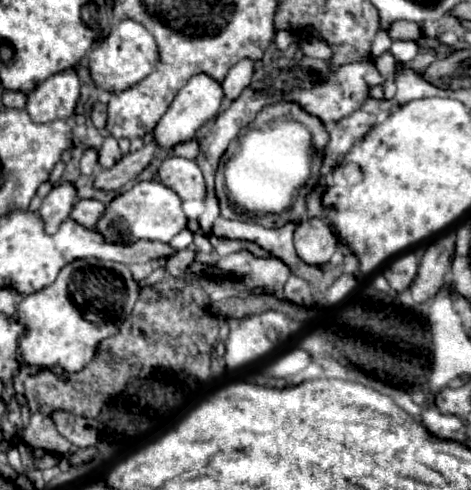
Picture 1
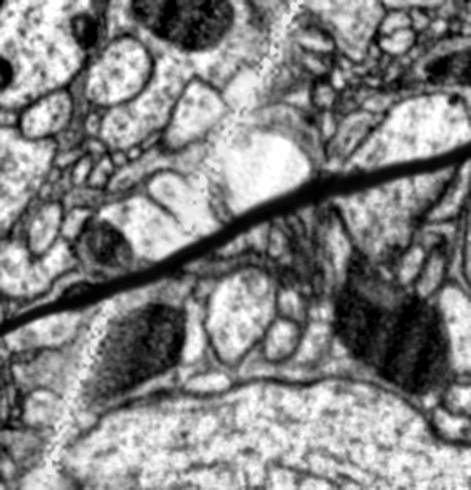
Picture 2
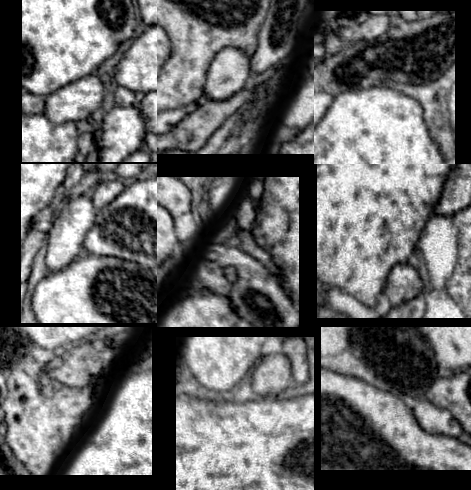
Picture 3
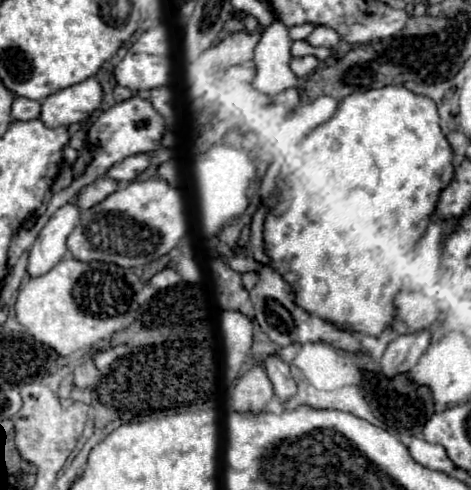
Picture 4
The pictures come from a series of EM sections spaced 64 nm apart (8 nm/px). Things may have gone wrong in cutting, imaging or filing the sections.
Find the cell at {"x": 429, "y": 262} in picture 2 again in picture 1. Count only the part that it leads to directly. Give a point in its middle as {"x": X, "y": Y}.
{"x": 436, "y": 263}

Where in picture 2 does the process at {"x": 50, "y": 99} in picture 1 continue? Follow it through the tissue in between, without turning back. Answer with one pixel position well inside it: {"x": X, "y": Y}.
{"x": 50, "y": 116}

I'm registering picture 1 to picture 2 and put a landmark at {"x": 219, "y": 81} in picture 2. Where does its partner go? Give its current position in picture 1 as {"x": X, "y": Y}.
{"x": 222, "y": 66}

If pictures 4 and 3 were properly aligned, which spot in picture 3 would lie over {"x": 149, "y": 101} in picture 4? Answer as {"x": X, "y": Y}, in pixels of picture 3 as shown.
{"x": 145, "y": 102}

